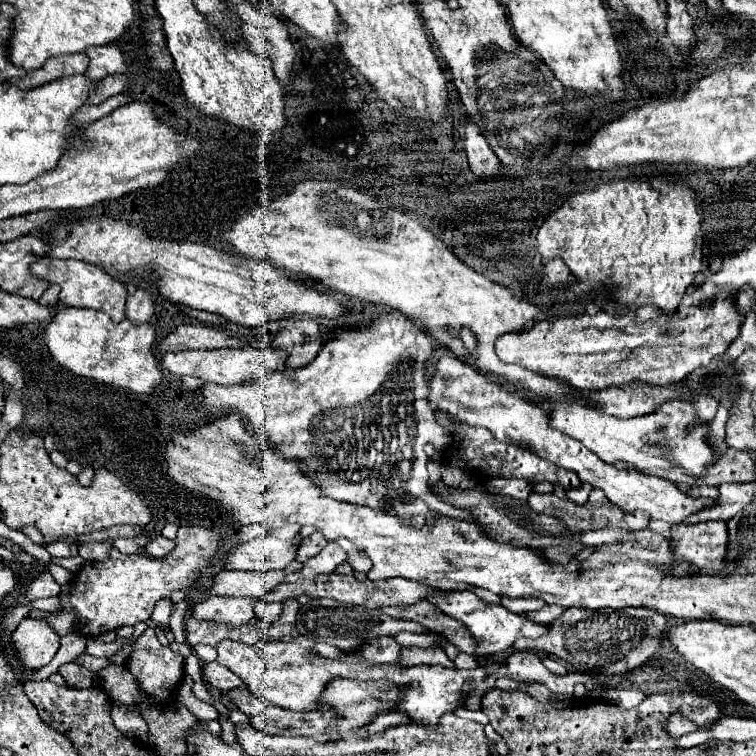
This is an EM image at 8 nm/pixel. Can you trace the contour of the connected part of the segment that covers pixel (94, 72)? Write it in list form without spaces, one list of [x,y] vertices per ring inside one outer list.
[[[103,45],[95,49],[87,49],[87,55],[91,59],[91,65],[87,69],[87,77],[91,79],[103,79],[105,75],[113,73],[125,73],[129,69],[127,55],[121,47],[117,45]]]

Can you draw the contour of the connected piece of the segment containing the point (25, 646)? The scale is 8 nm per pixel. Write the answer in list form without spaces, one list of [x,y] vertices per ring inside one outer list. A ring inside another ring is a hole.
[[[23,619],[13,633],[15,649],[27,669],[41,669],[57,653],[59,635],[41,619]]]

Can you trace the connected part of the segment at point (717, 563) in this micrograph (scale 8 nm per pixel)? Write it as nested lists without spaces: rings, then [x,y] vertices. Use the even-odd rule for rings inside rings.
[[[703,521],[703,523],[695,523],[695,525],[685,525],[685,523],[671,525],[669,549],[671,549],[671,555],[675,557],[675,563],[671,567],[665,567],[665,565],[659,565],[659,567],[675,573],[677,577],[685,577],[691,573],[697,573],[697,575],[733,573],[733,567],[723,565],[723,559],[727,553],[727,525],[723,521]]]

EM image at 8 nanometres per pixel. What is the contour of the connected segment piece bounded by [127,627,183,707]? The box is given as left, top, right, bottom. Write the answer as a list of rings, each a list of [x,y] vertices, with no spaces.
[[[149,627],[141,637],[135,639],[133,651],[127,659],[127,669],[137,677],[141,687],[151,695],[151,701],[147,703],[157,703],[157,705],[169,704],[171,700],[171,691],[177,689],[177,683],[183,677],[183,657],[179,653],[173,653],[167,645],[161,645],[155,629]]]

